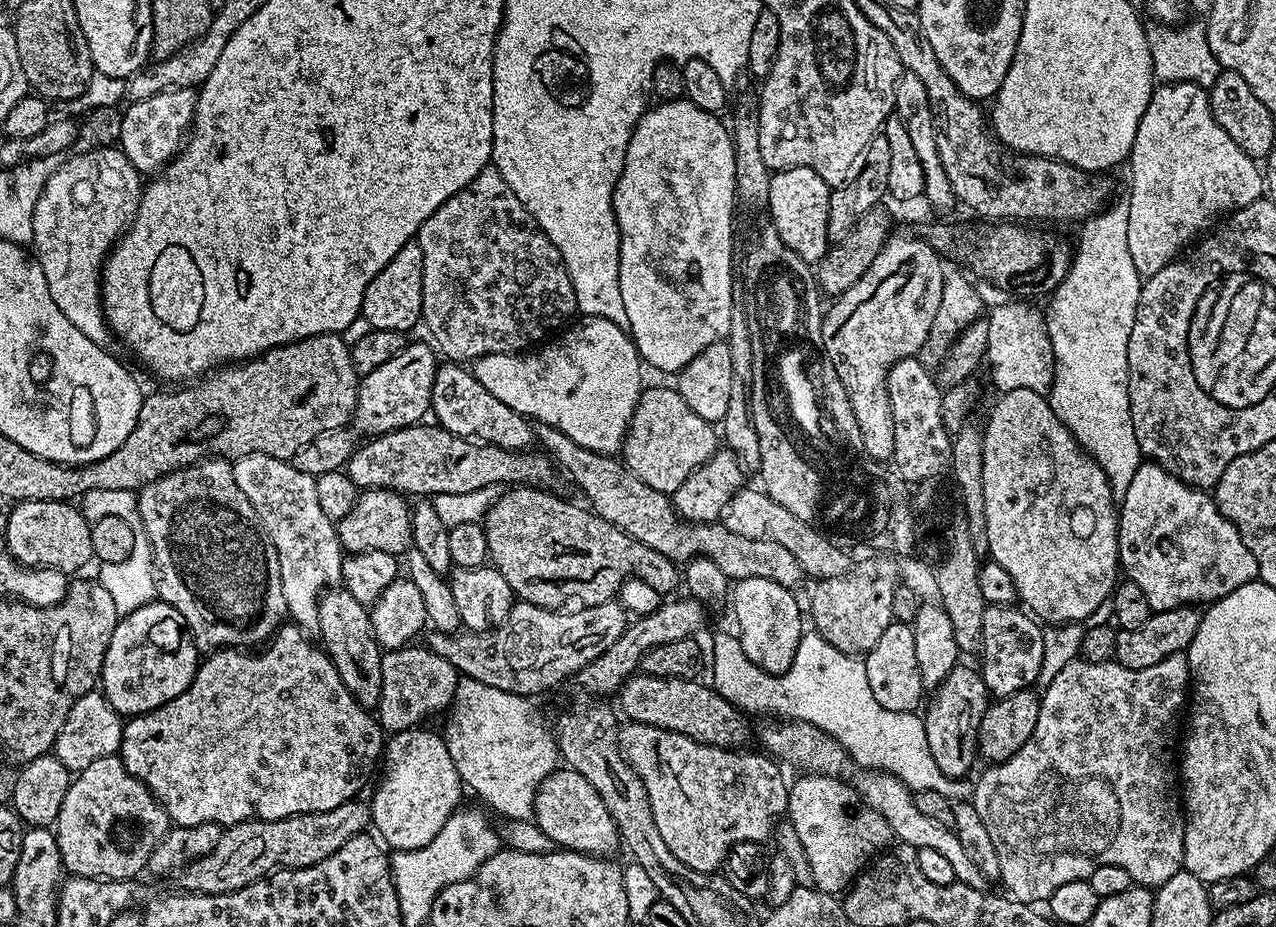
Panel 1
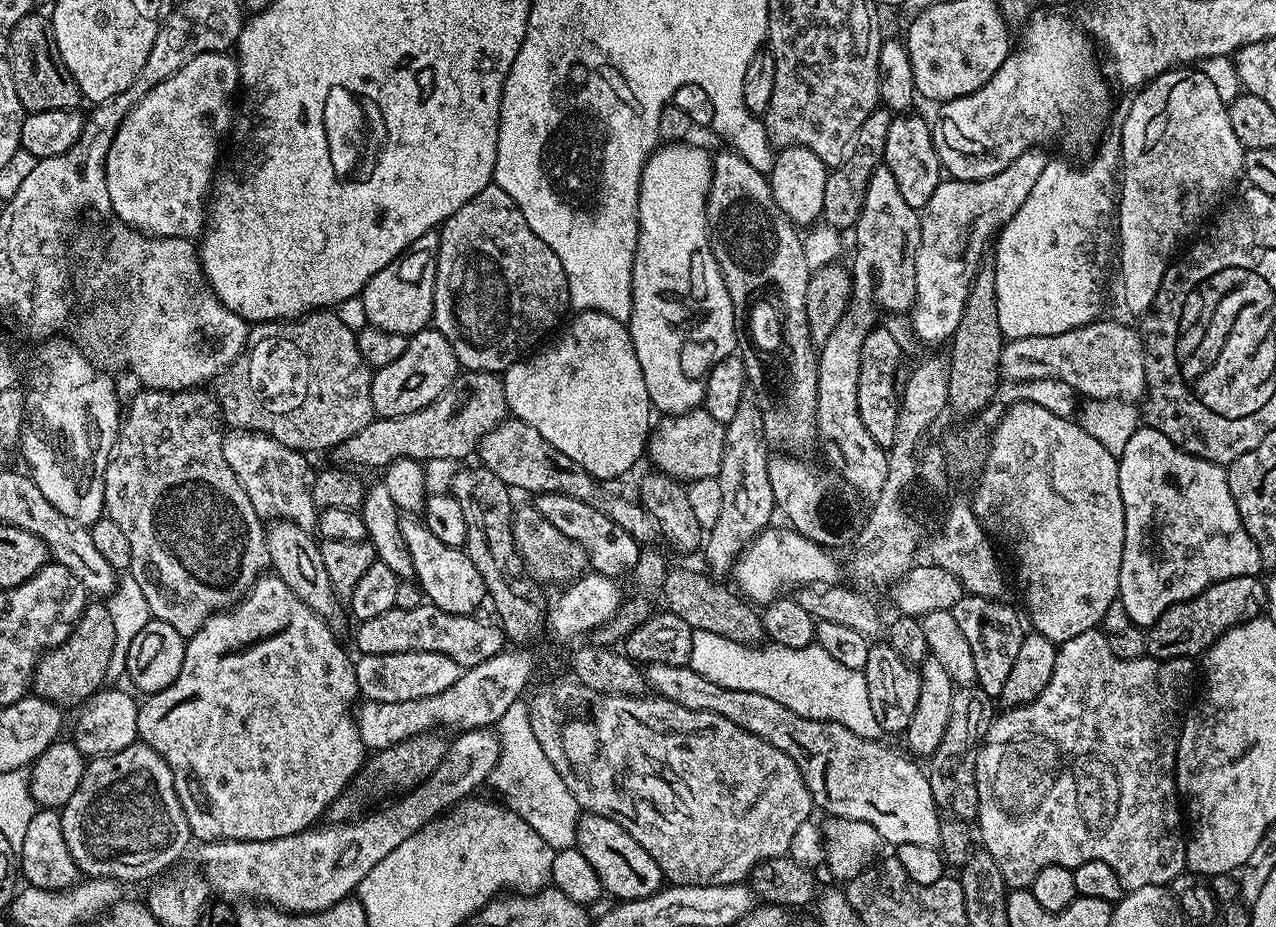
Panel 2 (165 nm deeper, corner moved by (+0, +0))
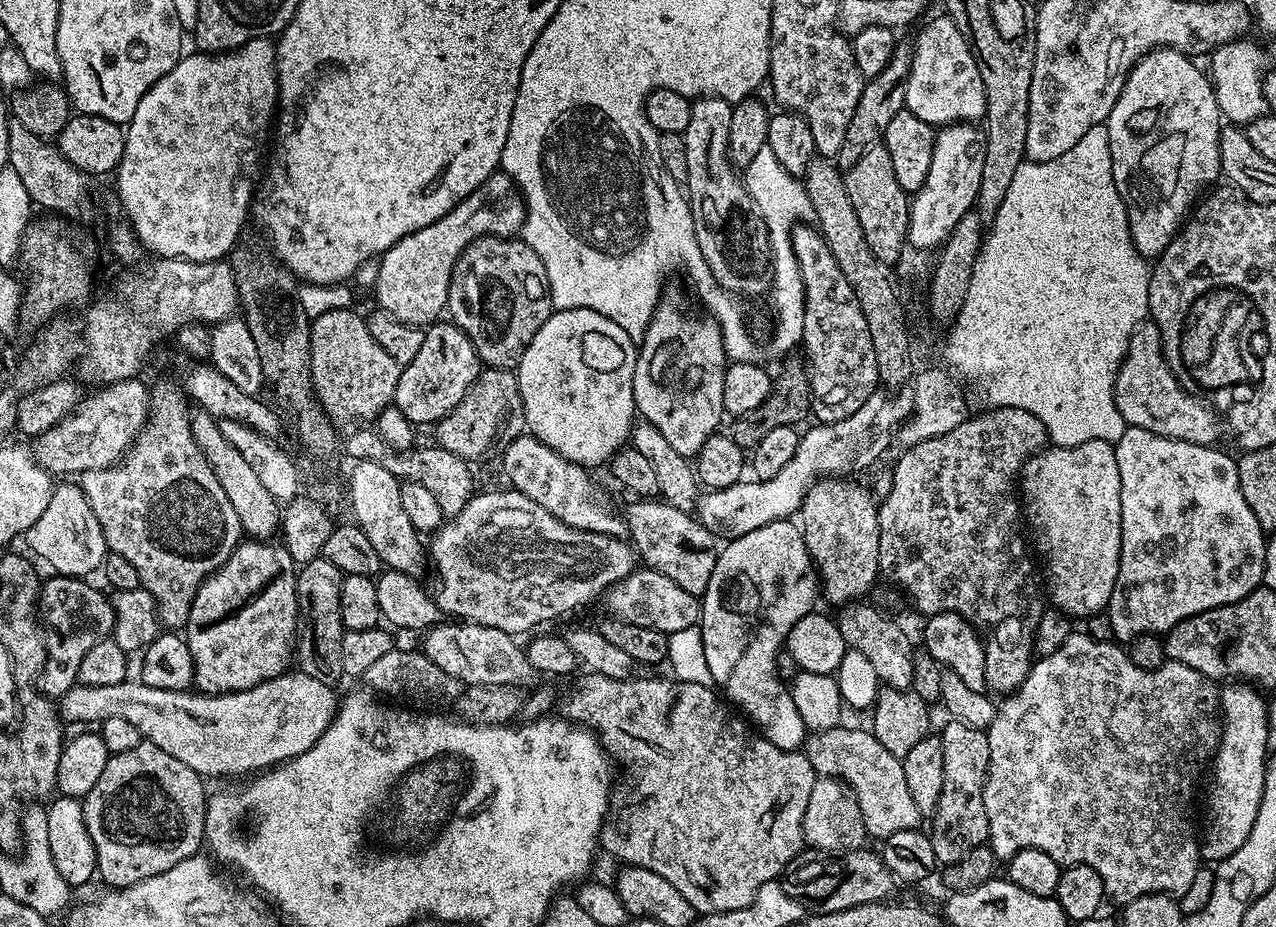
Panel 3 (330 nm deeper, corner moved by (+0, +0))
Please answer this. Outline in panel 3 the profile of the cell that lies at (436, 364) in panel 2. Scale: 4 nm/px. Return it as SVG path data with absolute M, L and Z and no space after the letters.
M437 322L425 331L422 347L418 349L414 362L401 367L394 406L406 414L411 424L435 425L462 402L472 383L478 379L481 369L474 342L470 342L464 331L457 324Z

